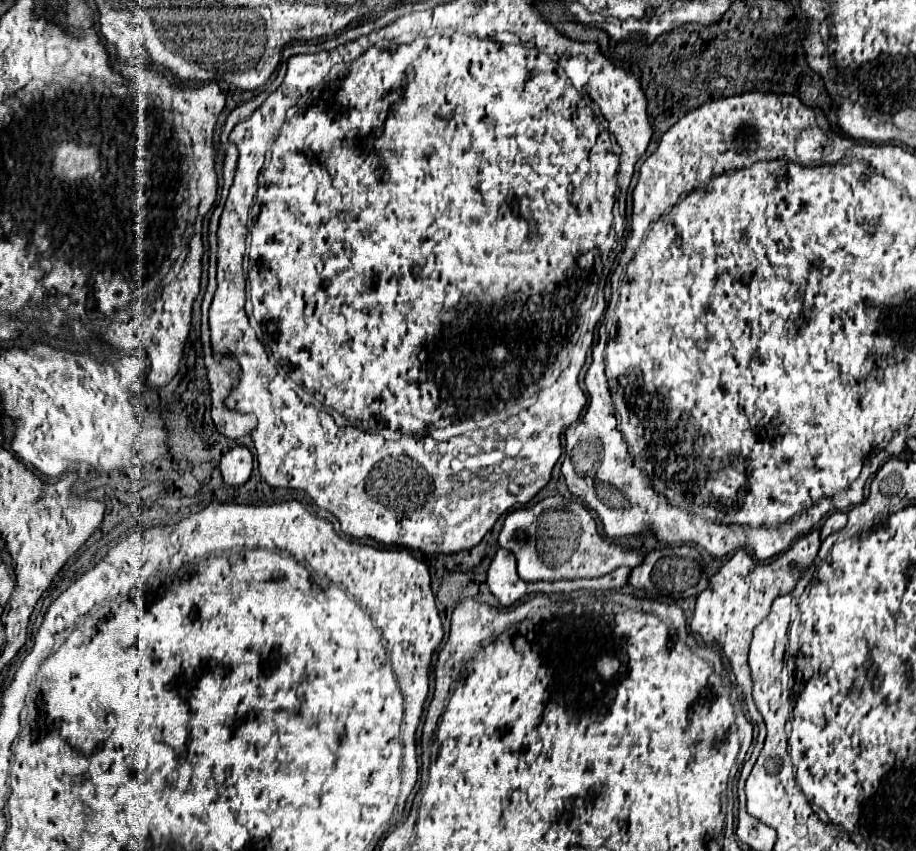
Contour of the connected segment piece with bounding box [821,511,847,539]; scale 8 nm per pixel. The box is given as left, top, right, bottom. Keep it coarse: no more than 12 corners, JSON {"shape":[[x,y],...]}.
{"shape":[[841,511],[825,521],[821,539],[847,525],[847,515]]}

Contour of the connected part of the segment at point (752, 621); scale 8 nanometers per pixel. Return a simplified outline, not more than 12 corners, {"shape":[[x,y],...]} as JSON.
{"shape":[[819,529],[765,563],[739,549],[697,599],[691,631],[727,643],[749,713],[753,629],[813,563]]}

